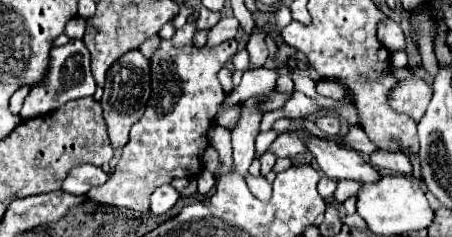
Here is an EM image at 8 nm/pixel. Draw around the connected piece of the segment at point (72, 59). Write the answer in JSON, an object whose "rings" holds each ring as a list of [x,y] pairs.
{"rings":[[[70,40],[68,44],[50,50],[48,70],[46,70],[44,78],[30,88],[30,94],[24,100],[20,116],[24,120],[36,118],[36,116],[48,114],[50,110],[56,110],[58,106],[66,104],[68,100],[94,96],[94,92],[96,92],[96,82],[94,82],[92,72],[90,72],[90,54],[88,54],[88,50],[86,50],[82,40]]]}

